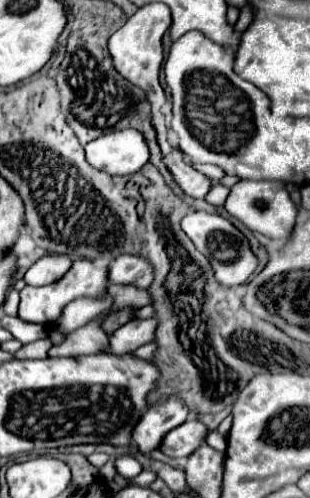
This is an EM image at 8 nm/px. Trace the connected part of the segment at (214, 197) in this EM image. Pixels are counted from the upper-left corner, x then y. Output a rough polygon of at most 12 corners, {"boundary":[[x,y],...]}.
{"boundary":[[214,184],[206,194],[206,202],[222,206],[228,188],[222,184]]}

